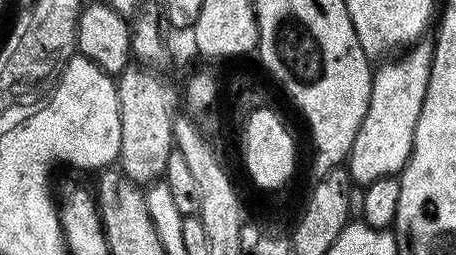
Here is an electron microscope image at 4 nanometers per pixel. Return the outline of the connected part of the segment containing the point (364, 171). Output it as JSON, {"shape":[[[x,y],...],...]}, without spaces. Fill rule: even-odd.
{"shape":[[[423,38],[398,58],[388,59],[380,63],[383,64],[380,68],[378,65],[374,69],[369,110],[361,122],[361,130],[357,130],[357,138],[353,138],[351,154],[345,161],[345,167],[356,185],[366,186],[386,176],[399,176],[407,165],[413,150],[417,118],[421,114],[425,90],[429,86],[429,70],[434,53],[434,43]]]}

